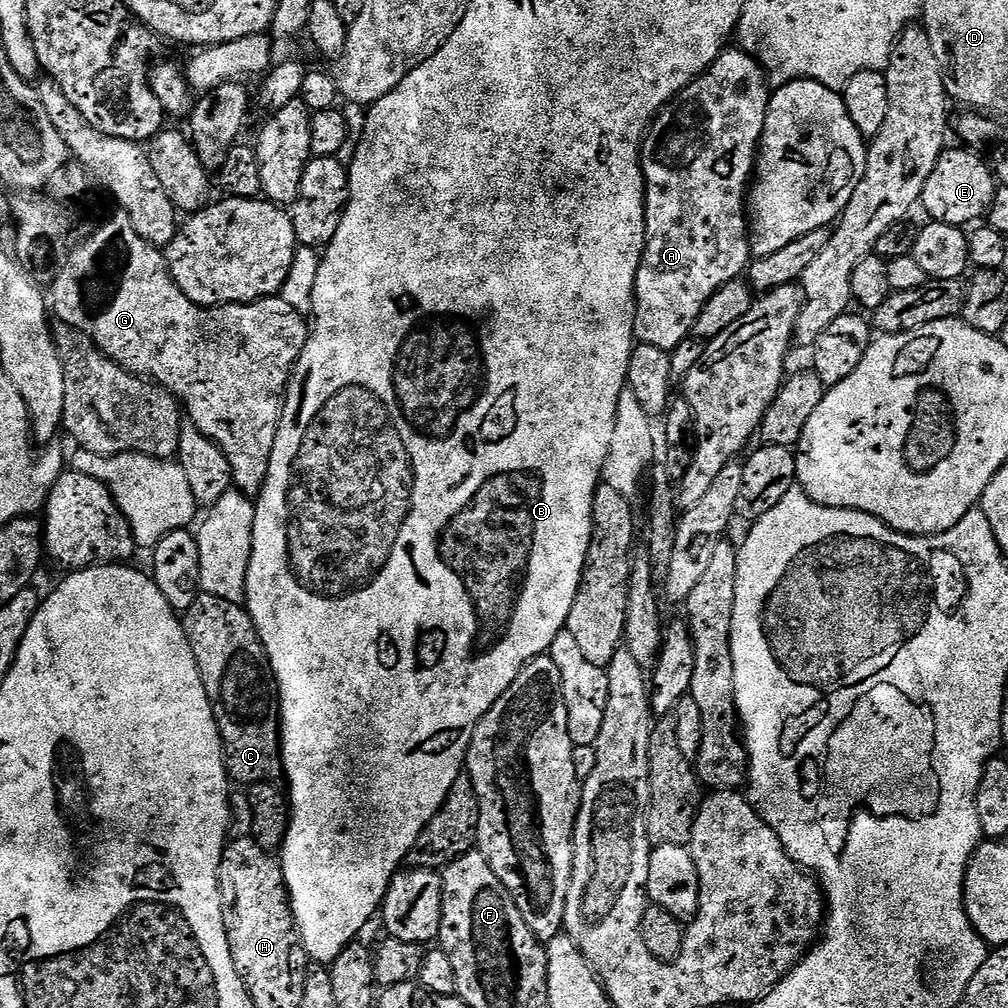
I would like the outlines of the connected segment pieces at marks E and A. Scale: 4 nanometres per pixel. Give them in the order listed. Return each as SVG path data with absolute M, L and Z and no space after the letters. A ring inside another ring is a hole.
M968 146L959 147L945 147L934 170L930 173L930 178L926 178L926 186L922 186L919 207L924 208L929 221L972 226L979 221L976 220L979 216L980 219L987 217L988 210L996 198L998 181L990 164L976 153L979 151Z
M739 46L725 47L724 53L714 61L704 73L698 78L694 78L694 82L690 82L690 86L686 86L681 92L679 92L664 109L656 115L655 120L648 128L647 134L640 146L640 169L644 175L644 253L640 259L640 265L638 266L638 274L636 275L636 313L634 314L634 337L639 343L646 346L658 346L658 350L662 350L666 353L671 353L672 349L679 346L684 340L689 339L693 335L696 323L698 322L698 314L702 314L702 310L706 306L706 302L710 302L710 298L722 287L726 286L731 280L743 277L746 269L750 263L750 220L746 215L746 197L750 192L750 181L754 176L754 169L758 159L758 149L760 147L760 135L764 133L764 127L766 126L766 110L768 109L768 97L770 95L770 81L767 76L764 75L764 68L757 62L753 56L744 51Z

